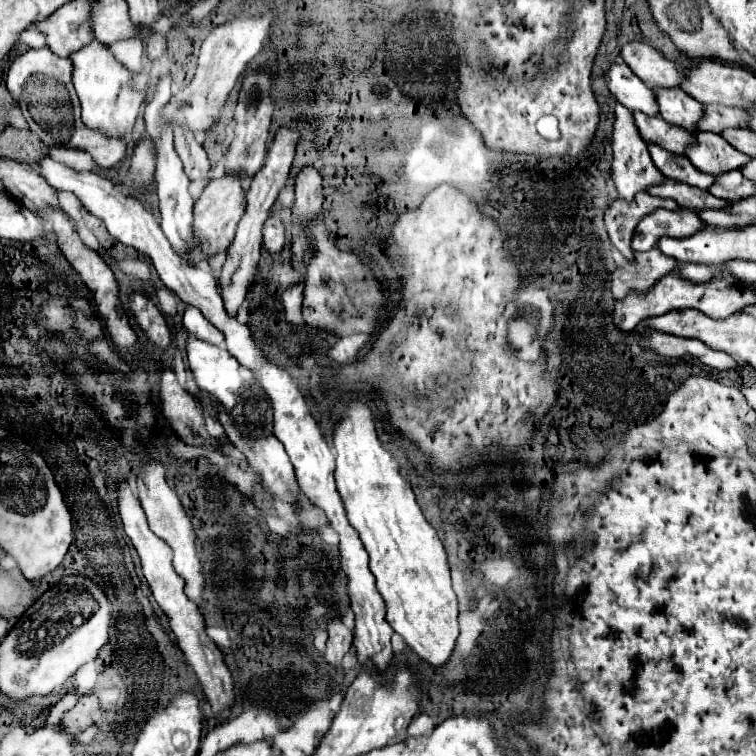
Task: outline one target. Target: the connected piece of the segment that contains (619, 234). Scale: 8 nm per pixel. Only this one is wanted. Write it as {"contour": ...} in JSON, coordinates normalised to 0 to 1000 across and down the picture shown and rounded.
{"contour":[[[848,254],[840,259],[837,267],[827,267],[824,262],[813,265],[806,278],[800,280],[800,299],[806,307],[806,315],[811,320],[811,325],[829,341],[837,341],[837,331],[835,331],[835,315],[840,312],[840,299],[845,296],[845,288],[851,288],[851,283],[858,283],[861,278],[869,275],[885,275],[885,278],[896,278],[896,270],[890,265],[877,265],[869,259],[861,259],[856,254]]]}

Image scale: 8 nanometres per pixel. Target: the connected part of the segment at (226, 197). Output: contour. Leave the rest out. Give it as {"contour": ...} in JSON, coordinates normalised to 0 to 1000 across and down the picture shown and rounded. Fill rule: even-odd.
{"contour":[[[295,233],[290,238],[279,238],[274,249],[266,254],[266,259],[258,265],[255,272],[255,299],[258,299],[258,315],[263,315],[263,331],[253,331],[253,336],[242,336],[245,344],[253,347],[253,352],[263,352],[266,347],[276,347],[290,333],[298,333],[311,312],[313,294],[321,286],[324,278],[324,254],[329,249],[329,238],[324,233]]]}

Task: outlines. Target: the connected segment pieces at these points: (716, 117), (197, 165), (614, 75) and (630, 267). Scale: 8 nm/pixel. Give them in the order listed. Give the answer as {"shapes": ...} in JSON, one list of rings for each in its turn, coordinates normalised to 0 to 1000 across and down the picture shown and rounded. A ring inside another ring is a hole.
{"shapes":[[[[956,138],[935,140],[933,153],[925,161],[925,172],[935,172],[946,177],[954,177],[962,169],[983,169],[983,167],[988,167],[988,148]]],[[[242,169],[231,172],[231,198],[245,220],[245,230],[250,238],[276,238],[276,209],[269,193],[250,175],[242,175]]],[[[811,85],[803,95],[806,119],[832,146],[845,146],[856,153],[872,153],[872,140],[866,135],[866,122],[856,116],[845,101],[835,95],[829,85]]],[[[866,328],[858,333],[840,333],[840,344],[821,352],[821,378],[811,376],[811,392],[824,397],[835,386],[856,386],[869,368],[893,360],[893,352],[898,352],[898,347],[872,336]]]]}

